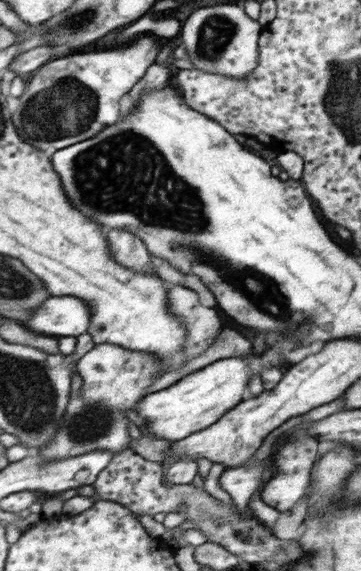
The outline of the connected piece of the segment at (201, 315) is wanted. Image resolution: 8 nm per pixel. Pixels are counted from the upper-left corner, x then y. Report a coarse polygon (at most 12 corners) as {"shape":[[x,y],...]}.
{"shape":[[171,287],[172,314],[189,329],[185,353],[205,351],[222,328],[199,292]]}

